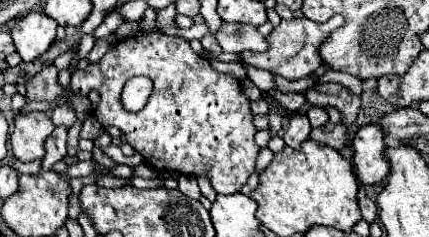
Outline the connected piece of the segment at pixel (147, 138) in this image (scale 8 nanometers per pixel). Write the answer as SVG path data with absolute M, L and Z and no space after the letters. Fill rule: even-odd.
M141 32L139 36L115 42L97 64L75 70L67 88L61 88L57 76L59 70L53 64L37 72L25 84L27 100L71 106L73 94L87 96L91 90L97 90L101 100L93 108L93 116L103 128L117 126L145 162L157 170L207 176L217 194L239 192L255 172L259 146L253 136L257 130L241 82L231 74L217 72L205 58L195 54L189 40L181 36ZM133 76L147 76L153 80L149 102L139 112L125 110L121 102L121 90Z

